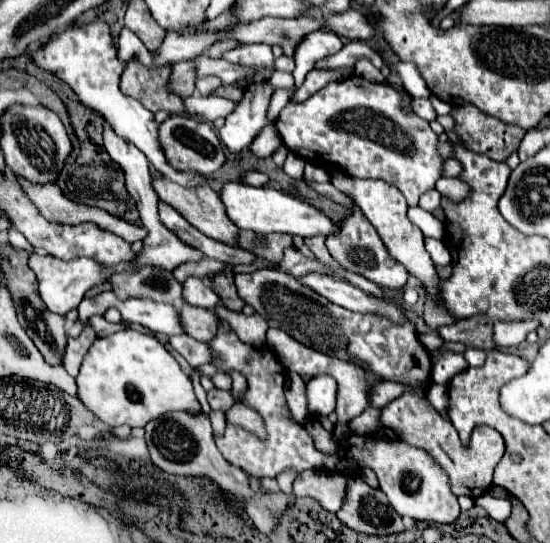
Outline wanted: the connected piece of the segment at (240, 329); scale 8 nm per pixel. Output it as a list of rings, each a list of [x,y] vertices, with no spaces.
[[[218,306],[214,310],[222,320],[226,320],[230,324],[230,328],[238,334],[238,338],[250,346],[266,346],[266,330],[268,324],[262,322],[258,318],[258,314],[254,316],[244,316],[242,312],[232,312],[224,306]]]

